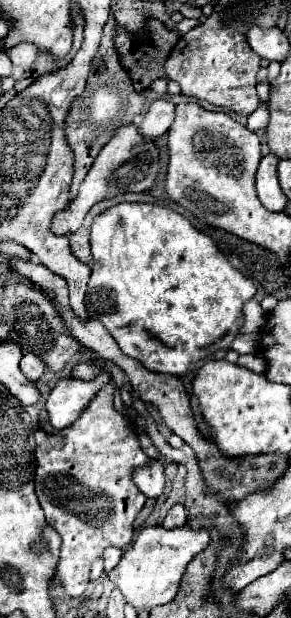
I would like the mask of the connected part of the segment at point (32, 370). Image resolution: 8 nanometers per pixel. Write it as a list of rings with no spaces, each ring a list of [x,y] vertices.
[[[25,354],[25,356],[21,358],[21,372],[23,372],[31,382],[37,382],[37,380],[41,378],[43,370],[45,370],[45,362],[43,362],[39,356],[35,356],[35,354]]]

